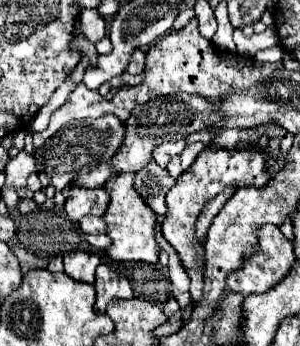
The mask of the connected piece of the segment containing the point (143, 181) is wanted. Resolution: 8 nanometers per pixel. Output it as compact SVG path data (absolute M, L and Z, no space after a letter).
M151 161L145 169L137 171L135 175L135 189L143 197L143 201L159 215L167 213L165 195L175 185L175 179L167 173L167 169L161 169Z

